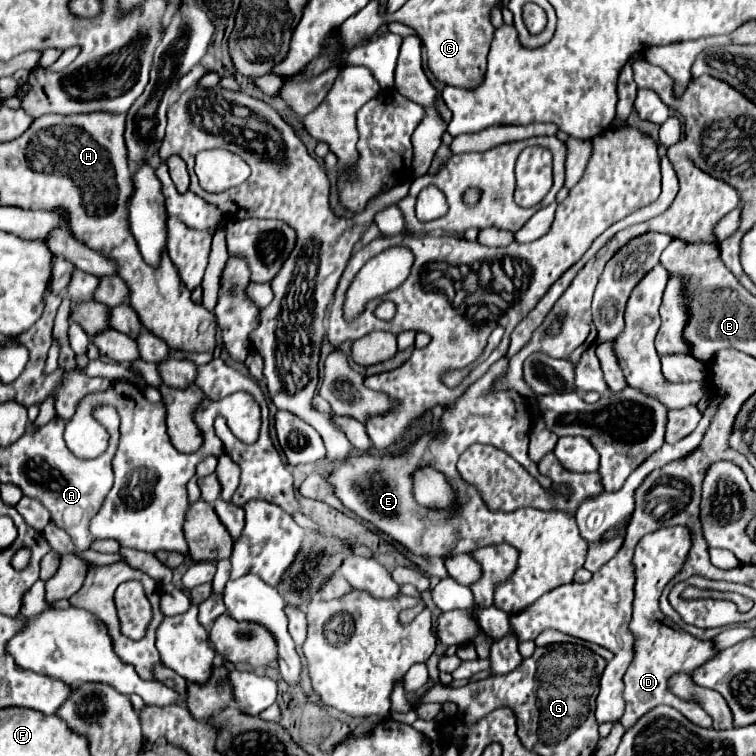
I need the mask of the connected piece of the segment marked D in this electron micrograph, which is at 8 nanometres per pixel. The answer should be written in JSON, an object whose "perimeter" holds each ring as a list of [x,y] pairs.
{"perimeter":[[[671,526],[671,528],[659,528],[653,534],[647,534],[639,540],[635,550],[635,602],[633,602],[633,620],[631,620],[631,632],[637,636],[635,642],[635,658],[625,674],[625,714],[621,716],[621,724],[625,728],[631,728],[645,712],[653,710],[659,704],[673,706],[679,710],[687,720],[693,720],[693,724],[709,728],[711,716],[701,708],[701,704],[693,700],[683,700],[671,694],[669,690],[669,678],[677,672],[693,674],[701,664],[711,660],[719,650],[713,648],[713,642],[699,640],[691,636],[689,632],[681,630],[677,624],[673,624],[659,608],[659,596],[667,582],[683,570],[683,564],[687,560],[687,554],[691,550],[691,534],[685,526]]]}

